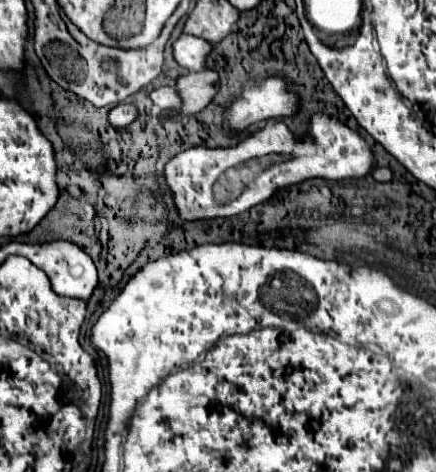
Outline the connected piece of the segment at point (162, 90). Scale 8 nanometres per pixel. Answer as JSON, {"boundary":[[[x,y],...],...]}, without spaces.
{"boundary":[[[157,87],[149,95],[153,99],[155,109],[171,109],[179,107],[179,95],[175,95],[175,87]]]}

